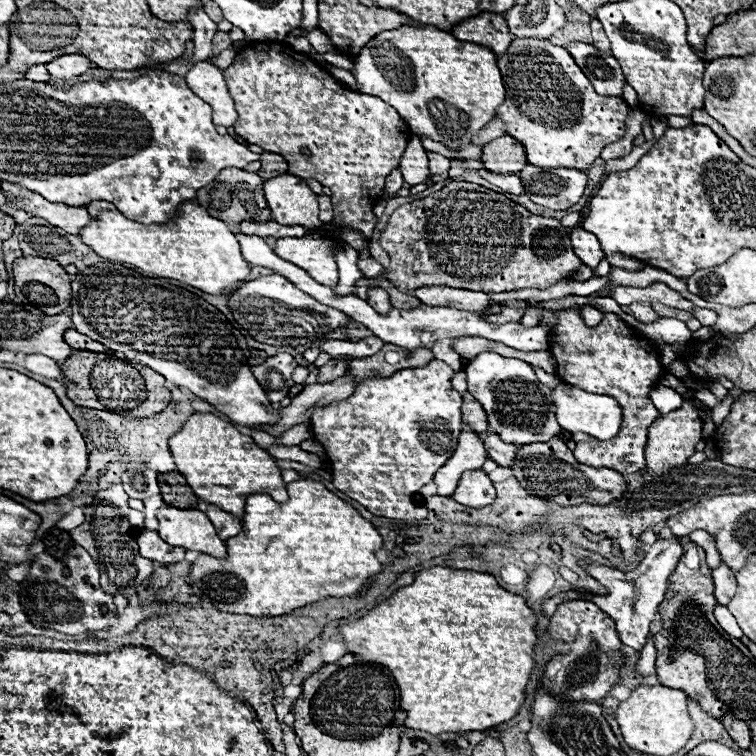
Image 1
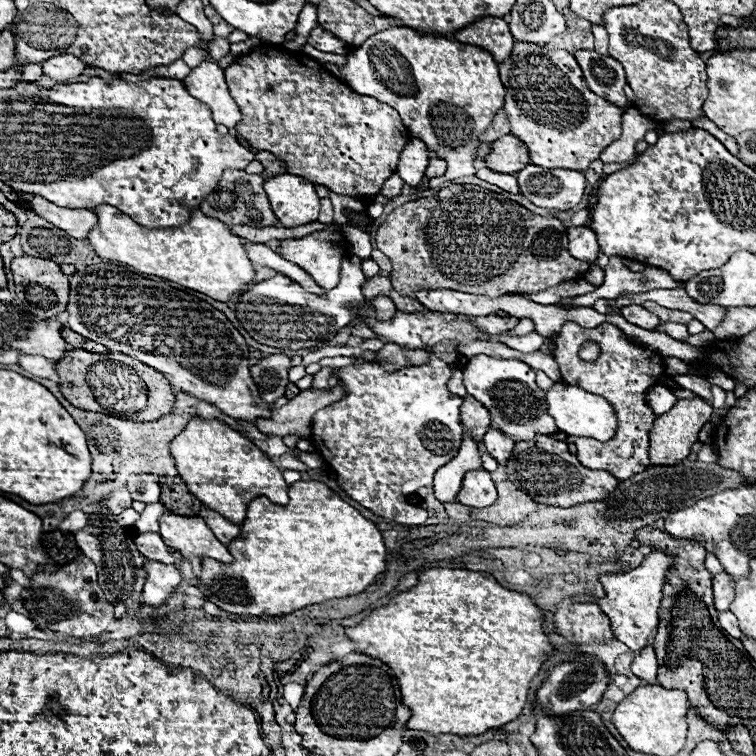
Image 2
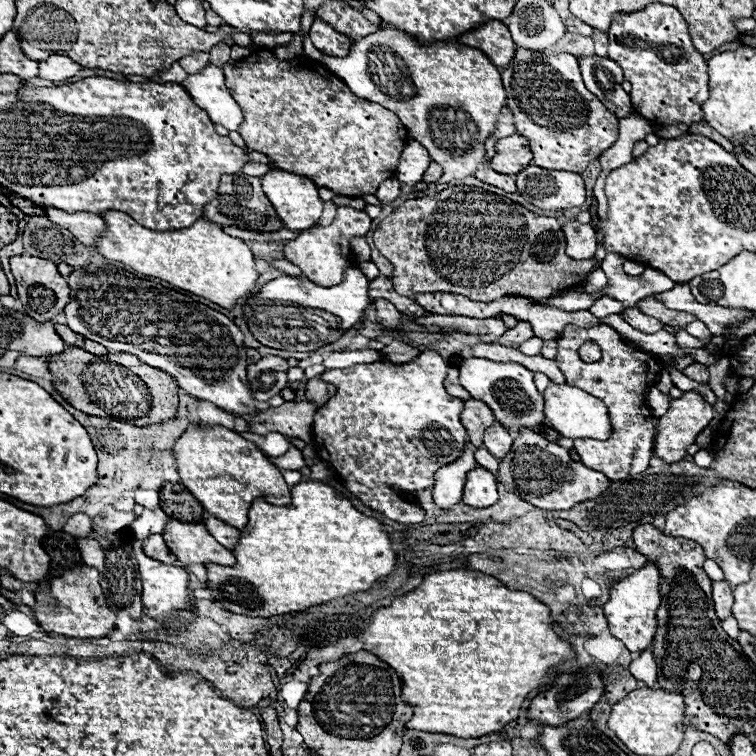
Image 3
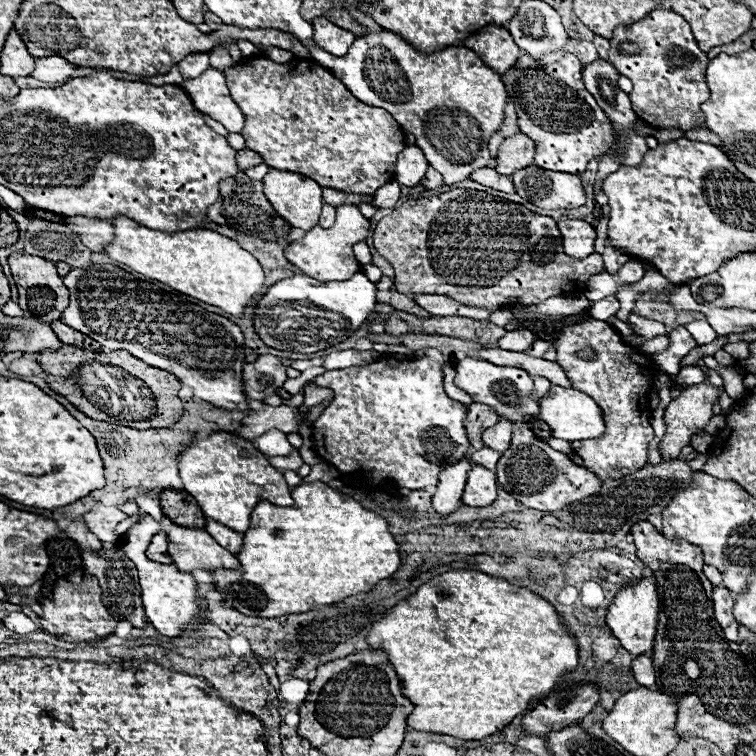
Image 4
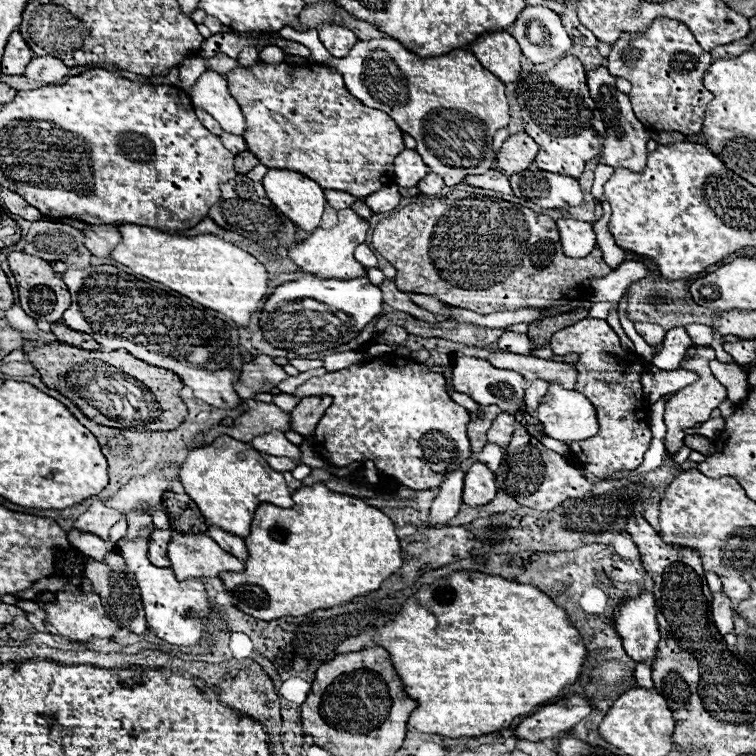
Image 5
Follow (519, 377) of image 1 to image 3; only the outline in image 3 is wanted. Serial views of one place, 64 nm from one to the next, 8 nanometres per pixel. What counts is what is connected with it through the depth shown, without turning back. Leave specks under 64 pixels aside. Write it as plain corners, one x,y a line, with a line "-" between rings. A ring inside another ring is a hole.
466,358
460,364
460,384
470,392
474,400
484,402
506,430
530,428
538,432
542,426
550,426
544,416
544,398
534,386
534,372
516,362
494,362
486,358

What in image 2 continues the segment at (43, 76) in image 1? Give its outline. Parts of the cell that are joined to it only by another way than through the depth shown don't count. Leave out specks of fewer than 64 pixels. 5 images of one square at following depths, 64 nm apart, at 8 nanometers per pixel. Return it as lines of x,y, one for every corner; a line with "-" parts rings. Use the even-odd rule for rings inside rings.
26,64
24,66
24,72
22,72
22,76
24,76
24,80
26,82
38,82
40,78
42,78
42,66
40,64

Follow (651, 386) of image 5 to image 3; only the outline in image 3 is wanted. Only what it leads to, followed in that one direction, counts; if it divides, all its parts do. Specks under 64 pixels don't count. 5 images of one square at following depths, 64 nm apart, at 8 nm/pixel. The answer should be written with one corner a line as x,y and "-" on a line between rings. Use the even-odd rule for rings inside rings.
698,362
690,364
690,366
684,370
684,374
686,374
688,378
692,378
692,380
698,380
698,382
708,382
708,368
706,368
704,364
698,364

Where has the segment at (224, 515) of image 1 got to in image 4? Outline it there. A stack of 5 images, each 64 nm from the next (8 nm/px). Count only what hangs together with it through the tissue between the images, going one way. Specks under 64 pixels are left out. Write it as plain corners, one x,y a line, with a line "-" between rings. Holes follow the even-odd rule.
214,520
206,522
206,532
210,536
214,536
214,540
218,544
222,544
226,550
230,550
232,554
238,554
240,546
242,546
242,534
240,532
234,532
234,530
230,530
224,524
218,524

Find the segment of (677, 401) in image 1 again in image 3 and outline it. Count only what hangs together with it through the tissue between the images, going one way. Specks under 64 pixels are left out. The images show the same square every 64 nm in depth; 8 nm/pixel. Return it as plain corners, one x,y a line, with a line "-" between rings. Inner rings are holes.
652,386
650,388
650,392
648,392
648,404
650,404
650,408
652,408
652,414
656,416
656,418
660,418
662,414
666,414
666,410
670,408
670,396
668,394
662,394
656,386

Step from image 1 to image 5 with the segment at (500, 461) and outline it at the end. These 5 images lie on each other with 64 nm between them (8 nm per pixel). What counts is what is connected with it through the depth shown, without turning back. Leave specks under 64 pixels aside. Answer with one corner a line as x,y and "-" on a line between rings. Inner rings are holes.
500,412
498,418
492,422
492,428
486,434
488,442
506,448
506,444
510,444
510,436
514,434
514,422
516,422
516,418
512,414

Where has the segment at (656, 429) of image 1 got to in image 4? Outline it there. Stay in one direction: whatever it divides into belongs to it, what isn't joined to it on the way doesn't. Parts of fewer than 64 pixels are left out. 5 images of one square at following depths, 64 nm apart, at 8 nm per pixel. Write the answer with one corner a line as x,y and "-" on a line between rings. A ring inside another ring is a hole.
702,382
698,386
688,386
668,404
664,412
666,434
658,444
664,460
678,458
682,448
690,444
690,438
708,424
714,416
714,400
718,400
718,390
710,386
710,382

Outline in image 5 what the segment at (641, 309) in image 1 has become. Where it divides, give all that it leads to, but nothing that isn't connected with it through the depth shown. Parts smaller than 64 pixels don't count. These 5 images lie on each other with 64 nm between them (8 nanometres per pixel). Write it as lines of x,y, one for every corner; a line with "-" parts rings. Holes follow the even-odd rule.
634,322
634,328
650,346
660,344
666,334
666,330
660,324
650,324
650,322

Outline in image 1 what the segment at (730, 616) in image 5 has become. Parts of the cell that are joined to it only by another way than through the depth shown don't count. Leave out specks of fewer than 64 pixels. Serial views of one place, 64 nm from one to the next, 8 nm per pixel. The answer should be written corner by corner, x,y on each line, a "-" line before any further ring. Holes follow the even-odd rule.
720,562
720,566
716,566
712,570
712,578
714,578
714,586
716,586
716,600
718,604
728,604
730,602
730,596
734,596
736,592
736,578
734,578
734,572
724,564

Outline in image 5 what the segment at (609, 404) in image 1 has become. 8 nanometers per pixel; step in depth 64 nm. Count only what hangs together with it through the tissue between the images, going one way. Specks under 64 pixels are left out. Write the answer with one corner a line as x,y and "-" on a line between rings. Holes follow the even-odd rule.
554,382
550,384
548,394
540,400
540,406
536,412
538,412
538,420
544,424
546,436
562,440
566,444
592,438
600,428
598,418
596,418
596,408
592,406
592,402
584,394
580,394
576,390
566,390

